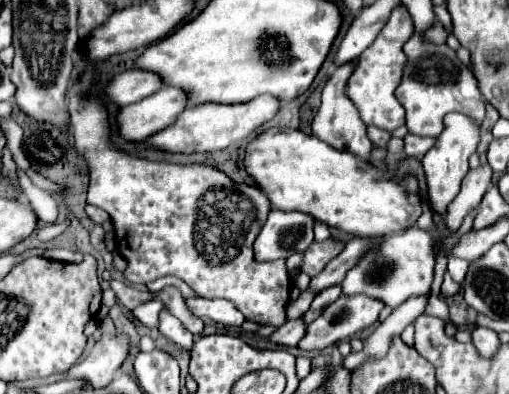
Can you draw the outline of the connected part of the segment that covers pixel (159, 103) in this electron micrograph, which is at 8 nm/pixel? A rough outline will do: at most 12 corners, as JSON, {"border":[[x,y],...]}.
{"border":[[167,85],[117,115],[121,137],[147,139],[187,109],[185,89]]}

